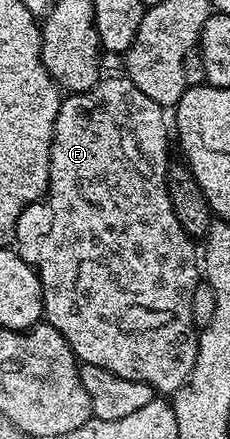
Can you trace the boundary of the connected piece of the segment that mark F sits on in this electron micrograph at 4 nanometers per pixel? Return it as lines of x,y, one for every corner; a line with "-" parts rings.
111,74
107,77
100,79
99,83
94,84
89,91
68,95
66,99
60,103
57,122
55,123
55,129
53,130
51,161
49,162
49,182
47,183
49,189
49,201
51,200
51,226
49,228
49,235
43,237
39,242
39,257
37,257
36,260
33,260
33,267
35,271
39,273
39,281
43,287
43,314
46,323
51,324
62,334
65,338
65,342
73,349
73,351
75,351
76,360
85,364
92,364
93,366
101,366
101,370
109,370
113,374
117,374
121,378
129,378
133,382
145,382
155,391
156,394
174,394
177,389
182,388
183,385
186,384
188,378
191,377
193,366
197,362
197,346
199,345
199,338
195,323
191,321
191,303
193,302
193,290
201,283
201,260
197,255
197,252
195,256
196,241
192,239
192,237
187,236
185,230
181,230
181,226
177,222
177,214
169,202
166,179
161,178
161,168
159,172
159,114
161,114
161,107
157,102
153,102
148,95
143,94
126,75

